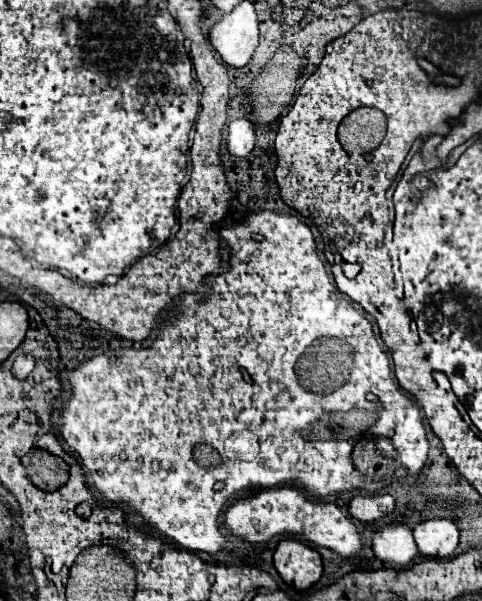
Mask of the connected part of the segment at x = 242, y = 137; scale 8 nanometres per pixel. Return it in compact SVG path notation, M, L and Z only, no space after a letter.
M233 119L227 127L227 149L235 157L247 157L255 147L253 123L247 119Z

